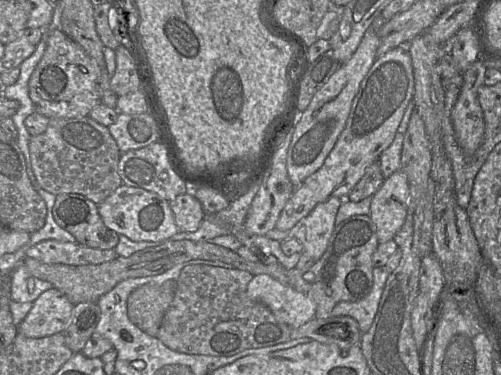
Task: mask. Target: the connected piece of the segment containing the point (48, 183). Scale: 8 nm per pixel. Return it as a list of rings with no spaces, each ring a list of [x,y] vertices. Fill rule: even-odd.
[[[90,116],[51,118],[42,134],[30,138],[29,152],[38,184],[54,195],[80,194],[99,205],[122,185],[118,172],[121,152],[116,141],[107,126]]]

